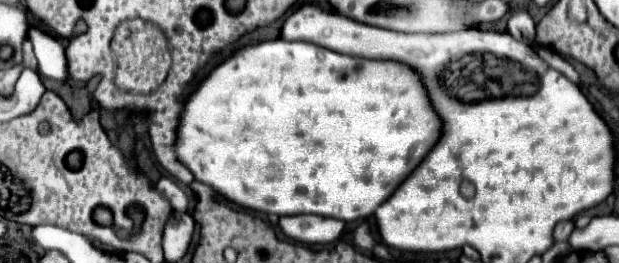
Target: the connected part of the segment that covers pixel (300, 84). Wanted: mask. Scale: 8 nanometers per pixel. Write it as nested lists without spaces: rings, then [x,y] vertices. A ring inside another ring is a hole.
[[[268,40],[254,46],[246,46],[236,50],[226,62],[216,66],[208,78],[200,84],[200,88],[188,98],[176,140],[176,154],[178,158],[192,170],[198,182],[210,184],[218,194],[226,196],[228,200],[266,214],[278,216],[292,216],[292,214],[320,214],[328,218],[338,218],[344,222],[366,220],[374,214],[374,210],[386,202],[392,192],[410,176],[410,172],[426,158],[430,148],[442,136],[442,120],[436,114],[430,96],[420,84],[420,76],[408,68],[408,64],[400,64],[398,60],[368,60],[358,56],[348,56],[340,52],[332,52],[330,48],[316,46],[310,42],[286,42],[286,40]]]

